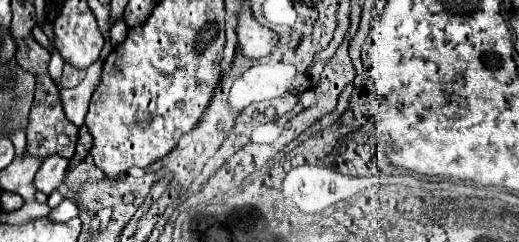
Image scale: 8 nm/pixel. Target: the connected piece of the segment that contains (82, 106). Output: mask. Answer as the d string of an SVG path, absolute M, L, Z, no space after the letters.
M97 60L93 66L87 68L87 76L85 76L85 80L79 86L59 90L63 110L65 110L67 118L77 128L81 128L85 124L85 116L87 116L87 110L89 110L91 94L93 94L93 90L99 84L101 70L103 70L103 60Z

